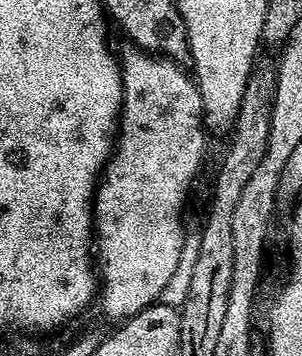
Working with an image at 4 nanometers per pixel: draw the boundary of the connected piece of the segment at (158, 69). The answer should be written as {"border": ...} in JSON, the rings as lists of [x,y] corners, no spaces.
{"border":[[[128,45],[124,52],[119,52],[120,76],[124,82],[124,105],[118,120],[118,134],[114,140],[112,158],[108,160],[98,179],[94,196],[94,243],[98,248],[98,275],[102,282],[98,287],[98,307],[105,311],[115,321],[125,321],[140,310],[146,309],[161,298],[160,295],[172,283],[176,270],[180,267],[180,258],[184,255],[184,202],[188,199],[188,190],[196,179],[196,170],[204,159],[204,102],[200,90],[196,87],[195,78],[187,70],[183,71],[181,64],[174,59],[166,59],[162,55],[143,51],[135,45]]]}

